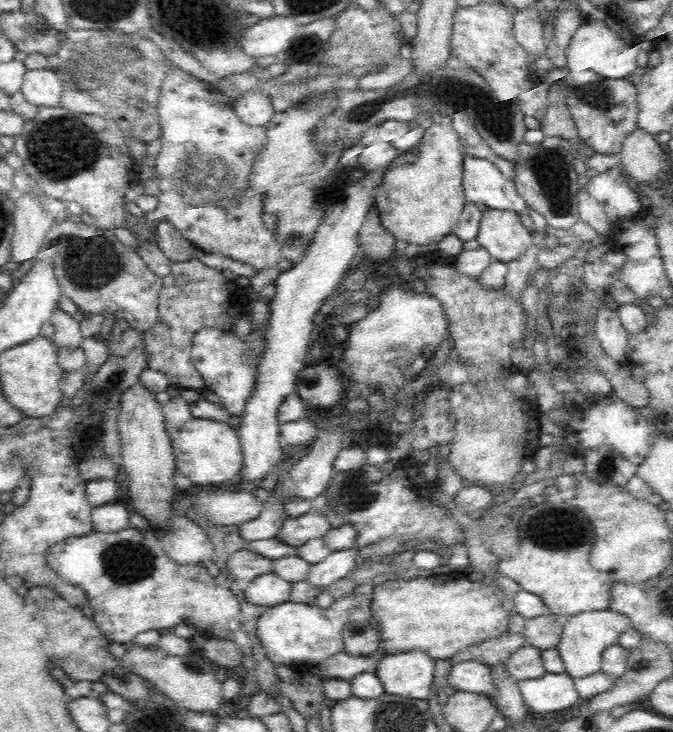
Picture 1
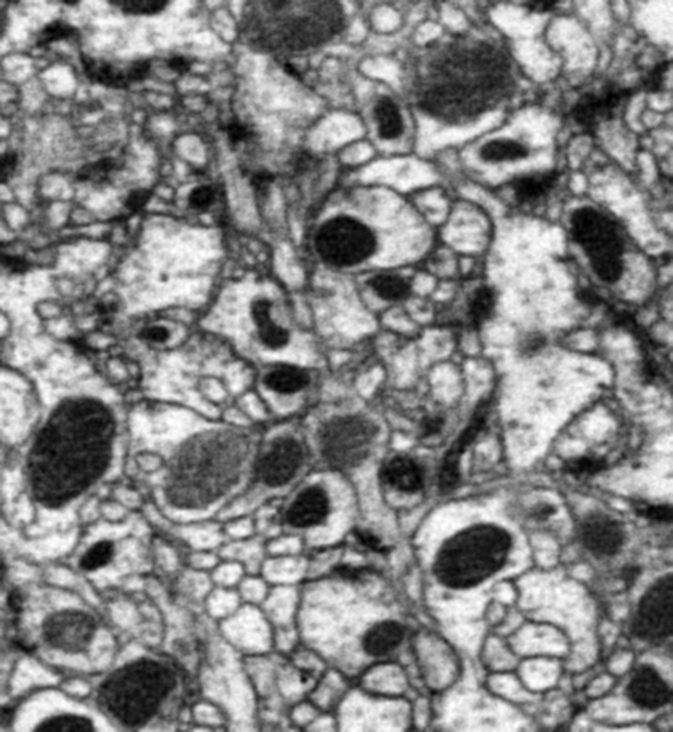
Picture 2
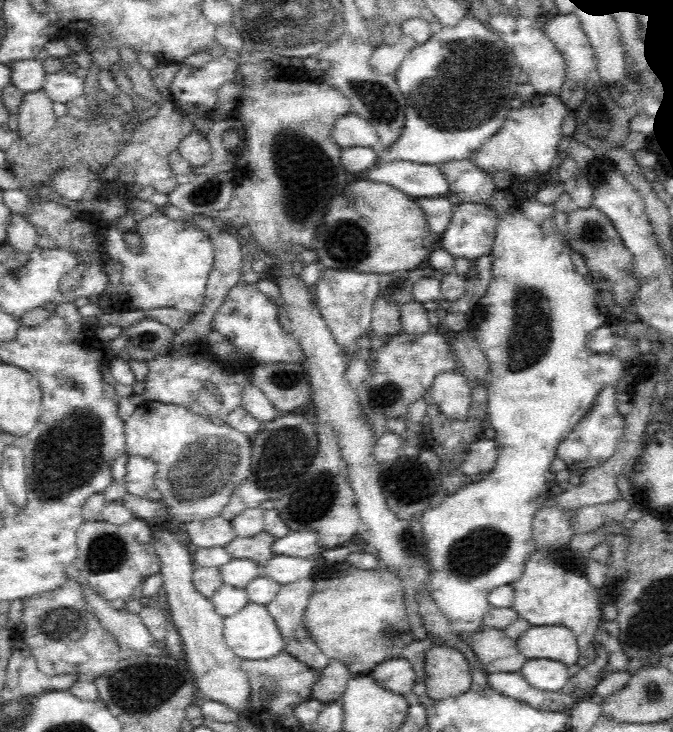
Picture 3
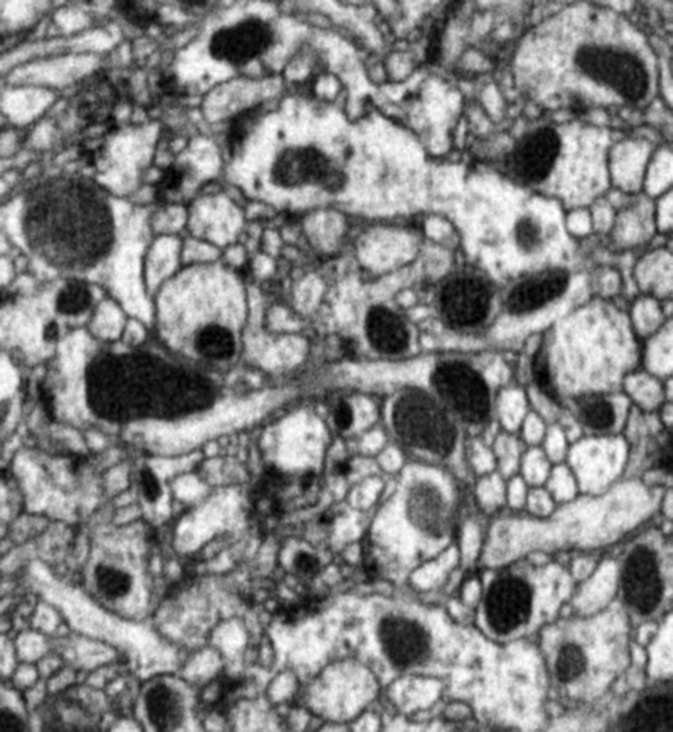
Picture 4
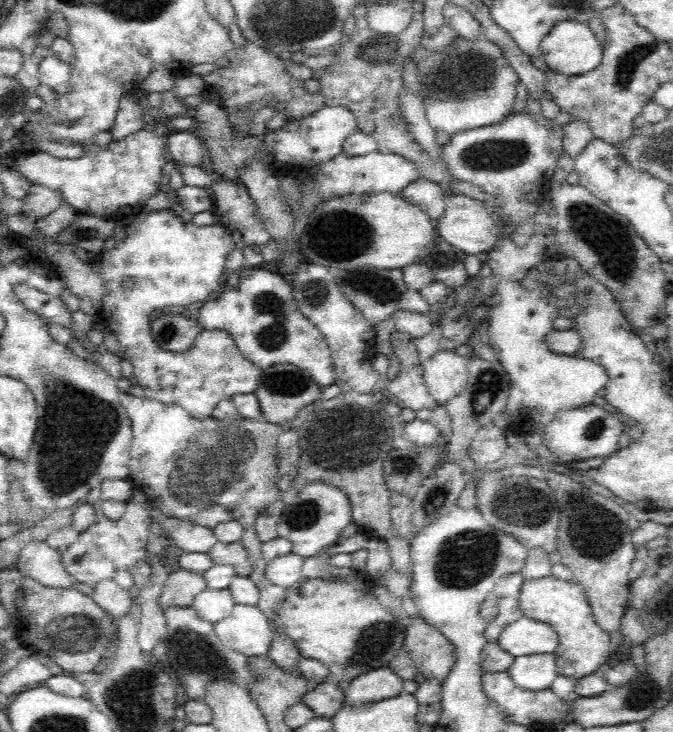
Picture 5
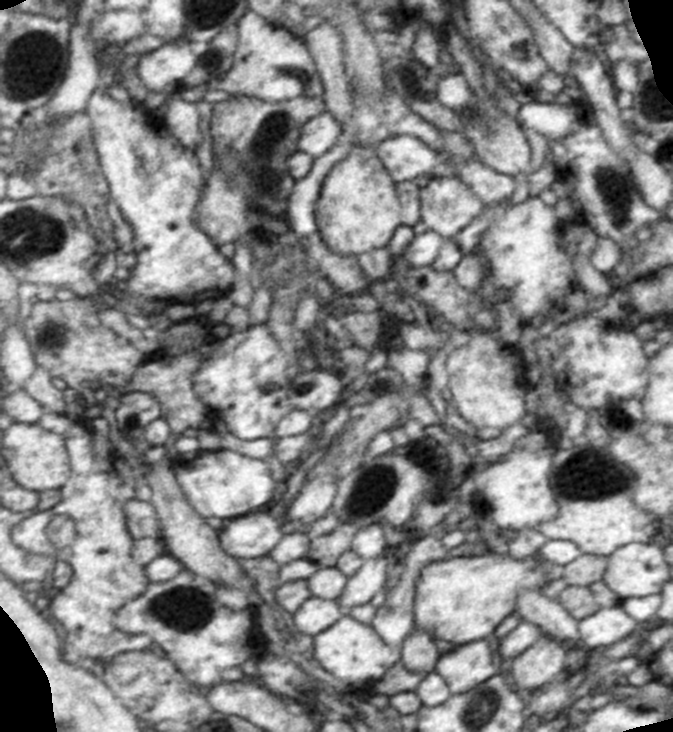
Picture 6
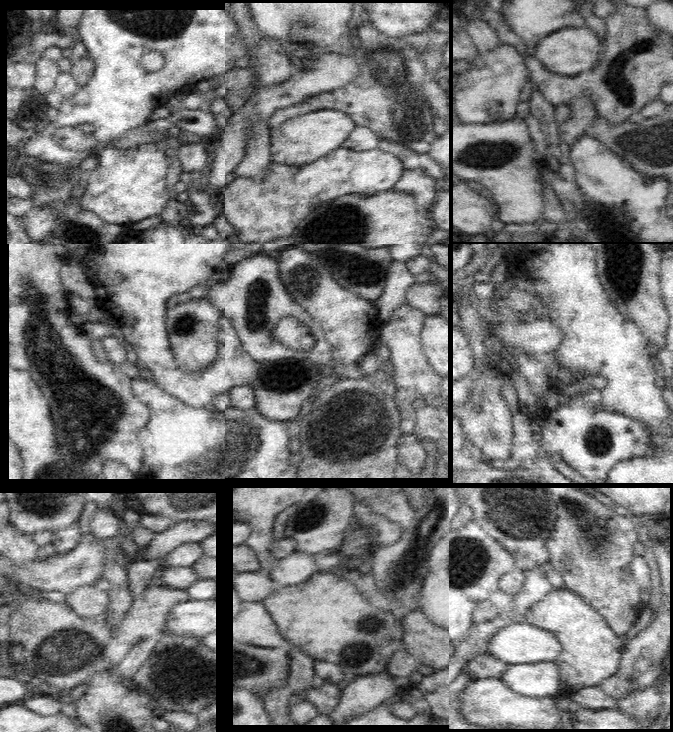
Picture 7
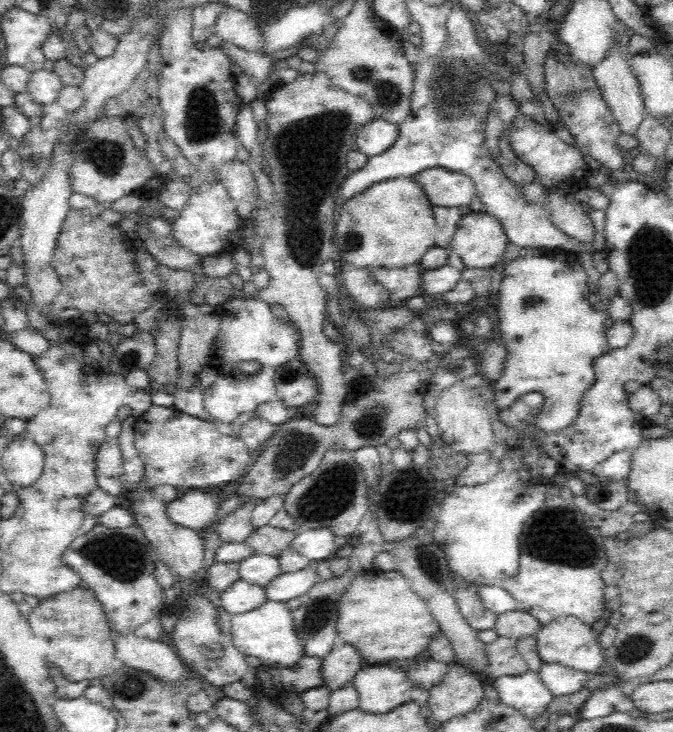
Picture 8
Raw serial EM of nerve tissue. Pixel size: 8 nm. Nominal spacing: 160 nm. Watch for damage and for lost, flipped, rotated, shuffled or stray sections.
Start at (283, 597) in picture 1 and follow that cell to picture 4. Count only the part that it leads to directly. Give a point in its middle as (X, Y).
(562, 485)

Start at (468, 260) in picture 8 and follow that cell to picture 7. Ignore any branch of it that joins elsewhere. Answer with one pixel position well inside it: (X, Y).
(460, 208)

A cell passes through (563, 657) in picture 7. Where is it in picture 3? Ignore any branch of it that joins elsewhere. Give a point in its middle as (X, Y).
(554, 590)

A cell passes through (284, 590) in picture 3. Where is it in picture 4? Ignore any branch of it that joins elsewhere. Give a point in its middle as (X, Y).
(552, 411)

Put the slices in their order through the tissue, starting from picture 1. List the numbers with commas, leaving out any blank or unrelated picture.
1, 6, 8, 4, 3, 2, 5, 7

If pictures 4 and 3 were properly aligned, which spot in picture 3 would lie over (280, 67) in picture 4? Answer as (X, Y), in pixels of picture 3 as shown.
(631, 289)

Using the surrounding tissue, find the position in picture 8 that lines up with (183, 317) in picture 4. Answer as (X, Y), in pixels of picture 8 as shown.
(375, 209)

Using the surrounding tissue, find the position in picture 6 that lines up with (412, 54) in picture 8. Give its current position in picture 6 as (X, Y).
(316, 43)

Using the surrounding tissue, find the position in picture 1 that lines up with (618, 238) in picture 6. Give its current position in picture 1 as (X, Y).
(646, 315)

